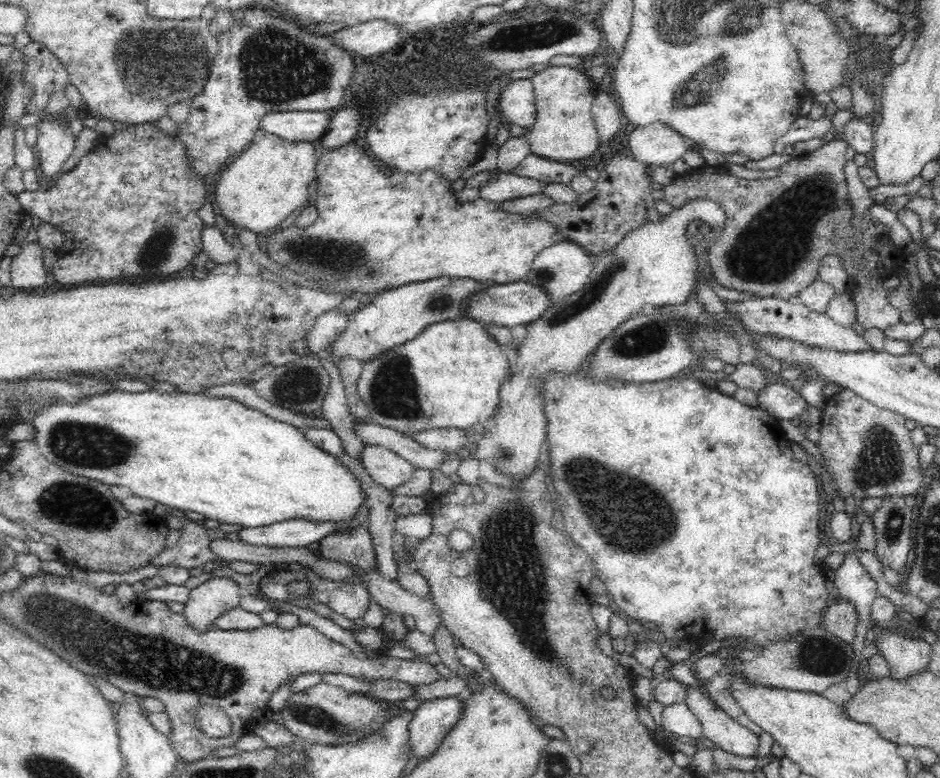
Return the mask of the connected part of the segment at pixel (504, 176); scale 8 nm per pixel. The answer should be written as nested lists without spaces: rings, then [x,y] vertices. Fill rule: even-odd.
[[[486,170],[490,178],[478,188],[478,197],[490,203],[514,200],[515,198],[526,198],[532,194],[540,193],[542,183],[539,180],[524,178],[516,173],[506,171]]]

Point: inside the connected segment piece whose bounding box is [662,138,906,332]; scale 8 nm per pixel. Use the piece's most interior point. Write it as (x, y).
(777, 230)

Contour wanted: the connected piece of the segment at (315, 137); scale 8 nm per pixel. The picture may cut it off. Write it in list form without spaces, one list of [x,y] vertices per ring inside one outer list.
[[[288,110],[286,112],[268,112],[259,122],[259,133],[270,134],[290,142],[316,143],[324,134],[331,113]]]

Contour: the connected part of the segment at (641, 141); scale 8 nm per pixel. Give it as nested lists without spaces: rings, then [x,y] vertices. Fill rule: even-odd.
[[[662,123],[635,128],[625,151],[648,166],[670,166],[690,150],[676,131]]]

